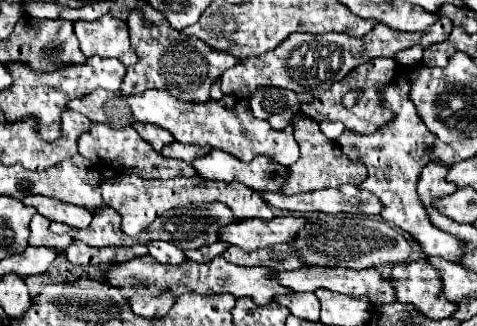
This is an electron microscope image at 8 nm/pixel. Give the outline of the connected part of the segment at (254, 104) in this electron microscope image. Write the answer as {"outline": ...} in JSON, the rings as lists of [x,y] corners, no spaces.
{"outline":[[[258,89],[258,93],[250,97],[252,113],[258,119],[266,119],[272,129],[284,129],[298,113],[298,105],[302,105],[300,95],[288,89]]]}

